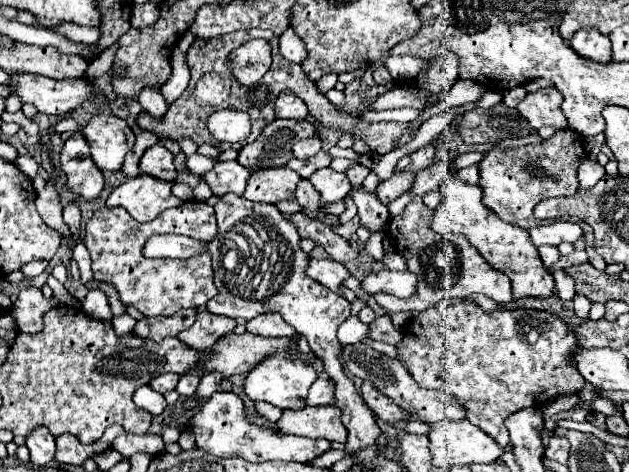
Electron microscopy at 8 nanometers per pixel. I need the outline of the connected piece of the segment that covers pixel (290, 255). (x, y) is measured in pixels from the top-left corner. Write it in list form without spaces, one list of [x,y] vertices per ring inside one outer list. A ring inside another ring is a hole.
[[[226,194],[214,206],[218,218],[218,234],[208,244],[200,240],[192,240],[176,234],[152,236],[146,242],[144,256],[148,258],[190,258],[202,252],[208,252],[214,266],[214,282],[218,288],[218,296],[206,304],[210,314],[228,316],[228,318],[244,318],[252,320],[266,312],[280,312],[282,318],[296,328],[298,334],[306,336],[310,348],[318,358],[324,360],[324,368],[336,384],[336,400],[342,408],[342,424],[348,430],[346,446],[353,446],[355,452],[364,446],[370,446],[380,436],[380,428],[376,424],[374,414],[358,396],[354,382],[344,374],[340,362],[342,344],[336,336],[336,330],[342,322],[350,318],[350,302],[340,294],[330,292],[320,282],[312,280],[306,274],[310,264],[310,254],[300,248],[300,236],[296,226],[286,220],[286,216],[270,204],[250,202],[238,194]],[[236,250],[236,262],[226,262],[224,254]]]

